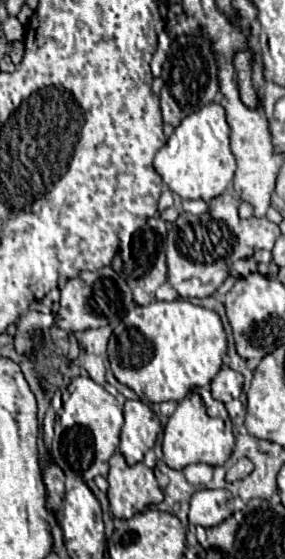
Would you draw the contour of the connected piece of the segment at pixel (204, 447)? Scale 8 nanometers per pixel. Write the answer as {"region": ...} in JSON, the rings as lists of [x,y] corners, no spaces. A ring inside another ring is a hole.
{"region":[[[196,387],[192,389],[170,415],[164,427],[162,453],[164,461],[172,469],[184,469],[190,463],[206,463],[206,465],[224,465],[234,447],[234,433],[228,411],[224,403],[216,401],[208,389]]]}

